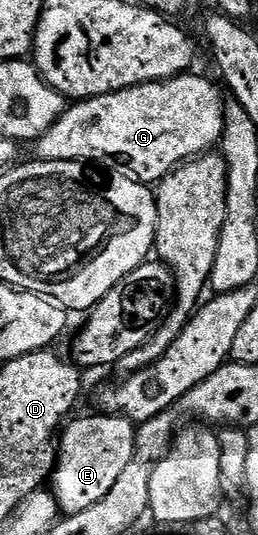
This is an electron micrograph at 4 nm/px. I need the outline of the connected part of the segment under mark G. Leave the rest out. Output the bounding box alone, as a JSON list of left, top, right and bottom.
[35,71,226,183]

